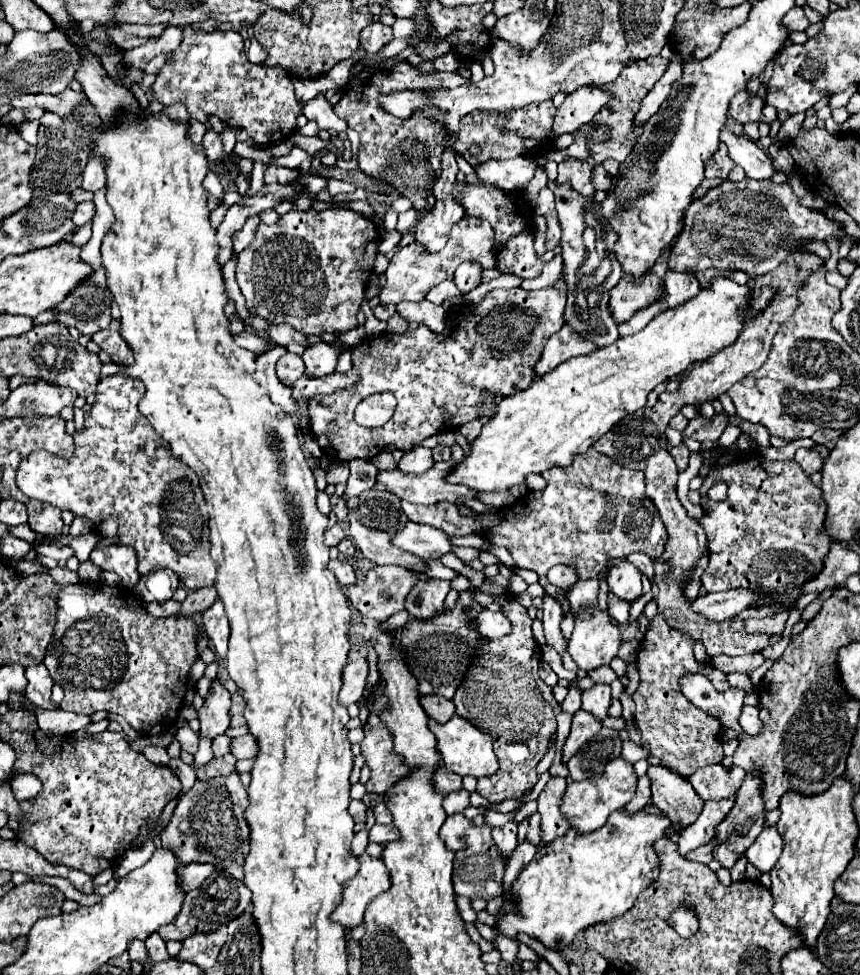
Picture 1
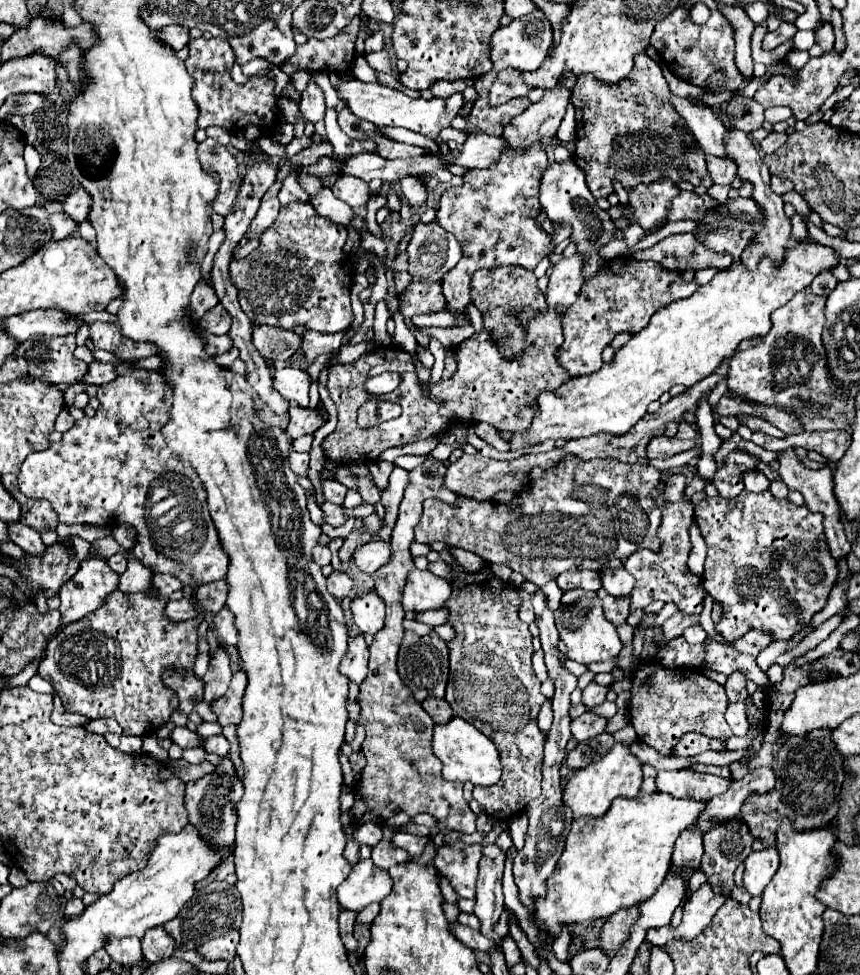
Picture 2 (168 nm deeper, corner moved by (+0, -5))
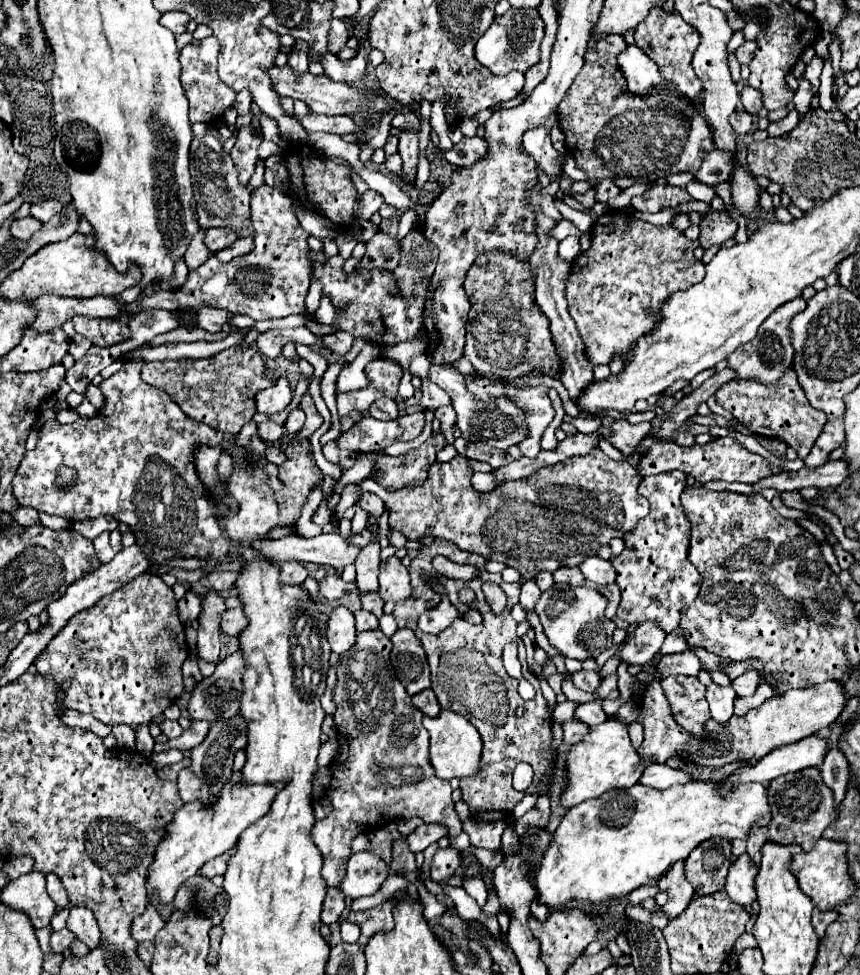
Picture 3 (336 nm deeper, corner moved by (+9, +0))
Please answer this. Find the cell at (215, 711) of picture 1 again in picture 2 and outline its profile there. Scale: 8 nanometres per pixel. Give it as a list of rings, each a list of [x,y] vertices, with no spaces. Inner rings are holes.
[[[217,650],[215,658],[209,662],[209,670],[203,678],[205,682],[205,696],[203,700],[213,706],[213,702],[221,696],[225,696],[225,692],[229,690],[229,680],[231,680],[231,668],[229,668],[229,656],[225,654],[225,650]]]

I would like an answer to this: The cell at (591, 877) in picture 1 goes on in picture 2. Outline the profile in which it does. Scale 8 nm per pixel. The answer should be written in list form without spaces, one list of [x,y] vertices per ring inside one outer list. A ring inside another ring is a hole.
[[[655,792],[645,798],[617,798],[609,808],[605,818],[579,818],[573,820],[571,832],[567,834],[565,850],[547,878],[547,894],[535,898],[535,922],[553,940],[559,936],[561,928],[567,924],[589,924],[599,918],[607,918],[617,910],[637,906],[651,898],[661,886],[667,870],[671,868],[671,854],[679,834],[697,824],[697,818],[705,808],[705,802],[693,798],[673,798],[671,794]]]

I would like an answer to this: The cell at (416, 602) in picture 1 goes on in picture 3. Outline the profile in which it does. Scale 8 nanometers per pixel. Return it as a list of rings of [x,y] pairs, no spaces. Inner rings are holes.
[[[394,555],[380,563],[378,595],[384,601],[404,601],[410,597],[410,573]]]

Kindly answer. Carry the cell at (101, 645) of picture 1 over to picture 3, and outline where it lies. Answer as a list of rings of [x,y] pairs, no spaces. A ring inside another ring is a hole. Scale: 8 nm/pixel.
[[[144,573],[136,577],[136,581],[102,597],[90,609],[76,613],[34,659],[34,665],[42,677],[56,679],[58,685],[70,681],[68,691],[60,691],[60,699],[68,709],[88,713],[106,725],[124,723],[132,729],[148,725],[184,691],[180,667],[188,655],[188,645],[184,641],[184,627],[178,619],[176,603],[172,589],[166,587],[160,577],[148,577],[148,573]]]

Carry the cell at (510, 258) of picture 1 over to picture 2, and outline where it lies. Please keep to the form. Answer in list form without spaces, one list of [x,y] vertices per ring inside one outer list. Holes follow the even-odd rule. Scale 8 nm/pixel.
[[[521,266],[477,270],[471,278],[471,300],[481,312],[487,312],[487,316],[483,318],[483,324],[485,324],[485,328],[491,330],[493,340],[499,342],[499,346],[507,358],[515,358],[521,352],[523,338],[525,338],[525,332],[521,330],[521,326],[517,326],[515,314],[509,314],[509,312],[515,312],[523,306],[531,306],[533,310],[545,310],[545,296],[537,288],[535,274]]]

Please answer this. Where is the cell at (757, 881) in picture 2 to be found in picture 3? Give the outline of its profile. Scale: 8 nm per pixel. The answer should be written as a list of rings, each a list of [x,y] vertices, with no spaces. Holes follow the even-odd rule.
[[[740,855],[728,869],[728,879],[724,885],[724,891],[728,897],[738,905],[752,905],[756,901],[754,891],[754,877],[758,869],[752,865],[748,855]]]

